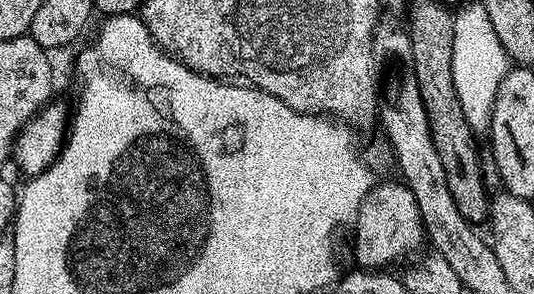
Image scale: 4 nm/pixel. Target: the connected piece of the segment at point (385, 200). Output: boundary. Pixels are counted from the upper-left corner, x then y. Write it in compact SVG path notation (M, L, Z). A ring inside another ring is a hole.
M401 181L396 183L378 182L366 195L358 210L353 224L353 253L356 263L366 270L378 270L407 255L413 254L425 243L423 222L420 219L420 207L416 198Z

